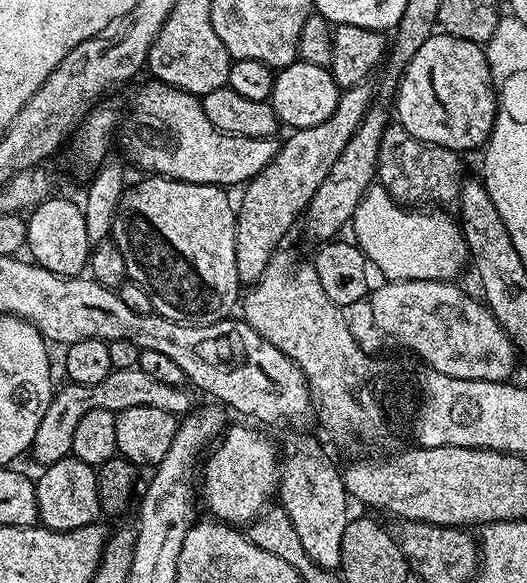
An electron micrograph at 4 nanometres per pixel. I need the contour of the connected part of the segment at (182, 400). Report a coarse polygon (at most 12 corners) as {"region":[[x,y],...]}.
{"region":[[140,367],[98,385],[65,383],[39,423],[31,454],[41,467],[73,452],[92,409],[190,412],[184,388]]}

